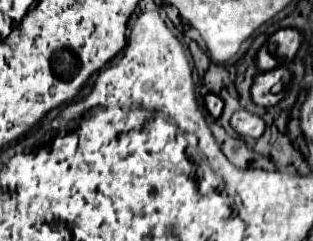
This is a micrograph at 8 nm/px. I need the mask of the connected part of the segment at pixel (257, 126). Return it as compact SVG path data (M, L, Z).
M237 111L231 117L231 127L241 137L261 137L261 133L265 129L265 123L263 123L261 117L257 117L249 111Z

